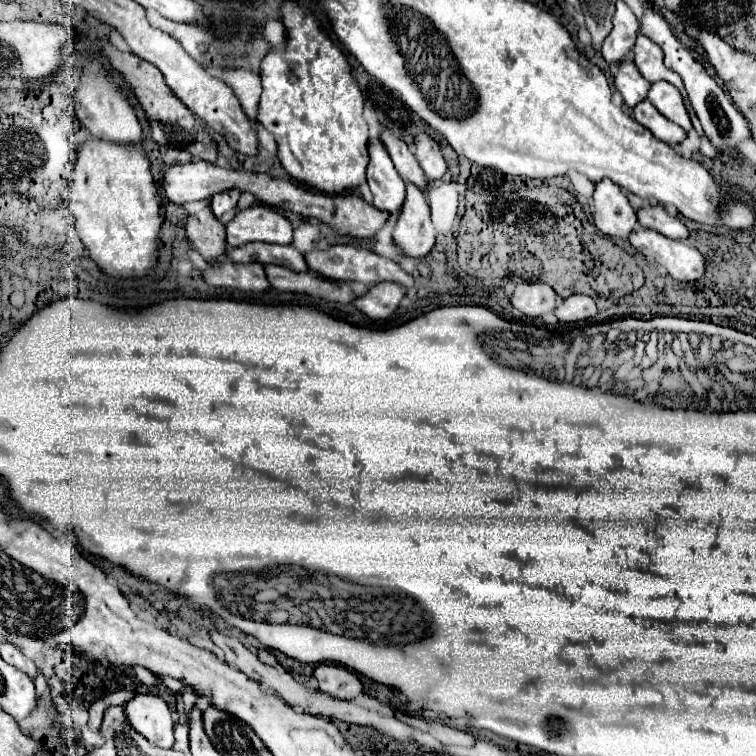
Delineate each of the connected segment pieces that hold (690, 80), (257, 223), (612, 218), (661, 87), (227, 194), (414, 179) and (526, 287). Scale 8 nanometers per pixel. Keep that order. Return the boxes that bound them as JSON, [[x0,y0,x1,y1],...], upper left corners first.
[[639,8,749,156],[227,206,293,248],[593,180,637,240],[647,82,693,132],[211,190,239,220],[381,128,427,192],[511,282,555,318]]

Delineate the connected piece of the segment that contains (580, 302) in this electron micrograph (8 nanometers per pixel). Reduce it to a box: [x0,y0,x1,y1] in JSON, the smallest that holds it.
[555,294,597,324]

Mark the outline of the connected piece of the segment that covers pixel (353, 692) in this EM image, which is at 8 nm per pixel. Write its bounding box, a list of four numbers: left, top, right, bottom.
[315,664,363,700]

